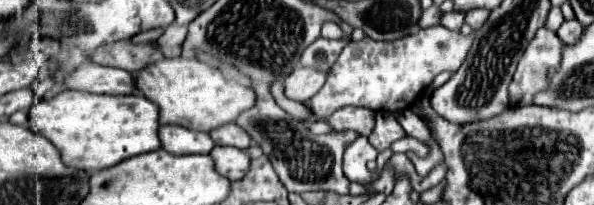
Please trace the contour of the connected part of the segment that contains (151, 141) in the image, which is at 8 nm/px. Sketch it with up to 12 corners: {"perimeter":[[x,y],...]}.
{"perimeter":[[66,89],[30,129],[88,173],[160,149],[140,93]]}

